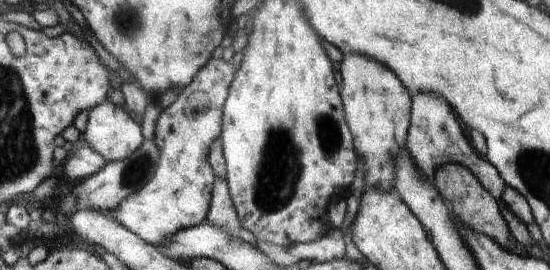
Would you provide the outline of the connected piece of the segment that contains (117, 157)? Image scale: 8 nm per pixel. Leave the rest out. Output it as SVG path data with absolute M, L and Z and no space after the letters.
M107 101L90 112L90 119L84 135L88 144L93 146L97 152L101 152L107 162L121 162L132 157L145 144L141 125L142 123L137 123L135 116L125 106L116 106L115 102Z

